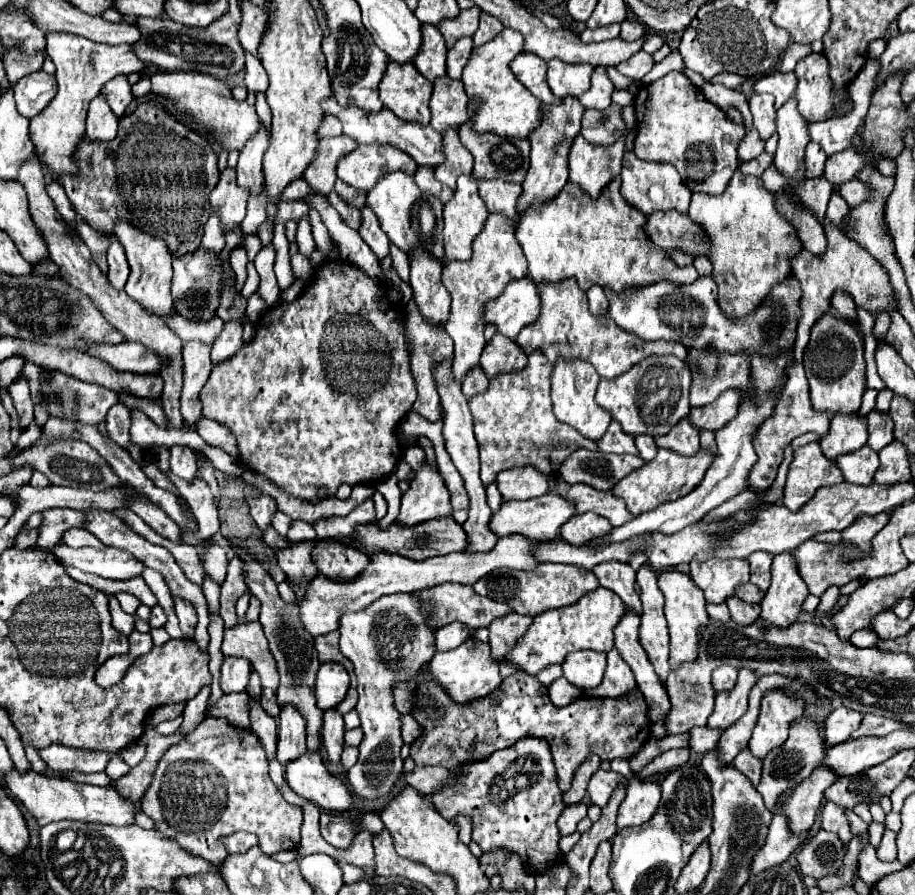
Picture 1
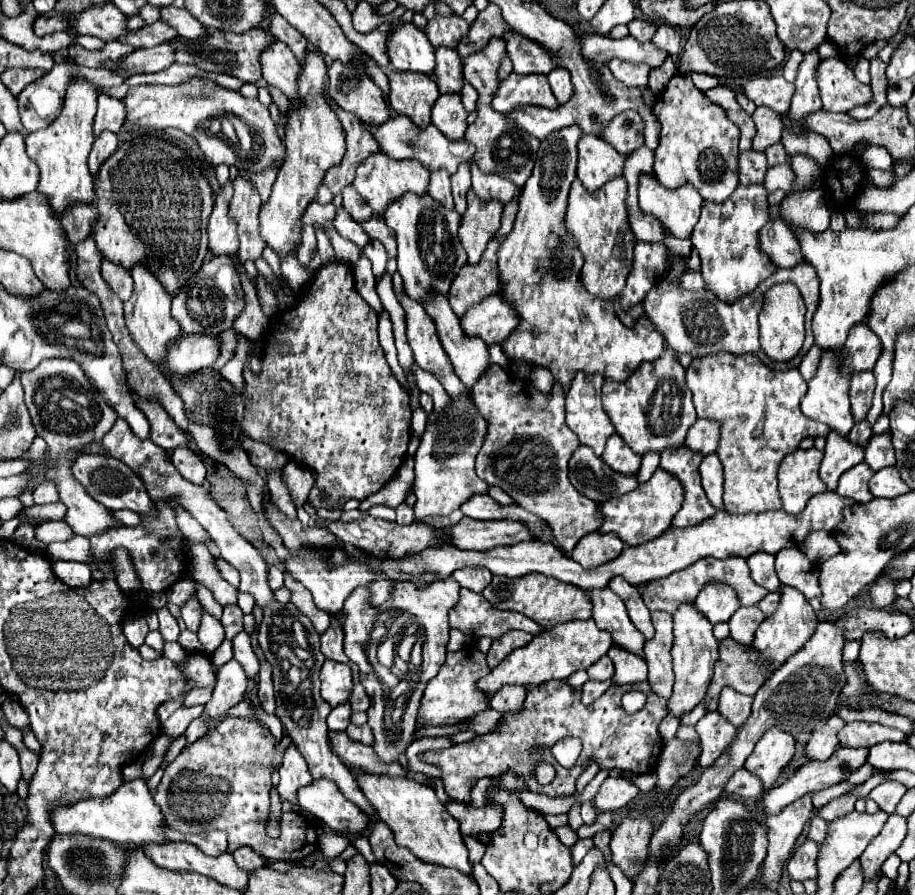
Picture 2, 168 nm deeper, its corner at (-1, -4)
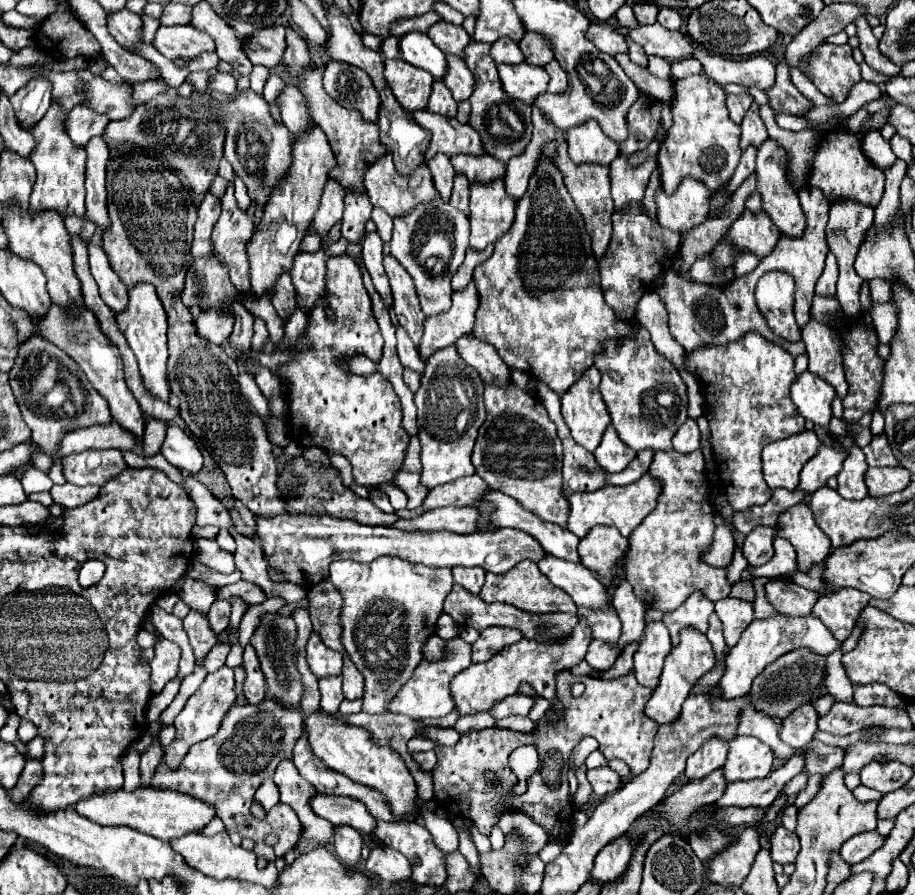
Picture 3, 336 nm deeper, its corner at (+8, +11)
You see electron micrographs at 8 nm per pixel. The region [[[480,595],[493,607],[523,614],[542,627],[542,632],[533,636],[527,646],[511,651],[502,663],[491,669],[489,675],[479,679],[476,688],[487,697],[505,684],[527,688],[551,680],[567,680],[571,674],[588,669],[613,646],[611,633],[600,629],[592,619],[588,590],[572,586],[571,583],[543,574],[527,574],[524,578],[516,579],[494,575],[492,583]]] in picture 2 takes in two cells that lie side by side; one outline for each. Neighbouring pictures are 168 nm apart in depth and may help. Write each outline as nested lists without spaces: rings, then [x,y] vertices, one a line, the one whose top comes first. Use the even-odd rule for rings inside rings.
[[[527,574],[524,578],[516,579],[494,575],[492,583],[487,585],[480,595],[483,595],[483,598],[497,609],[515,611],[527,616],[538,623],[542,630],[549,630],[572,620],[592,618],[592,602],[588,590],[543,574]]]
[[[592,618],[562,623],[549,630],[542,630],[540,634],[533,636],[527,646],[511,651],[502,663],[491,669],[489,675],[479,679],[476,688],[489,697],[505,684],[527,688],[540,686],[551,680],[567,680],[571,674],[588,669],[590,665],[608,653],[612,646],[611,633],[596,626]]]

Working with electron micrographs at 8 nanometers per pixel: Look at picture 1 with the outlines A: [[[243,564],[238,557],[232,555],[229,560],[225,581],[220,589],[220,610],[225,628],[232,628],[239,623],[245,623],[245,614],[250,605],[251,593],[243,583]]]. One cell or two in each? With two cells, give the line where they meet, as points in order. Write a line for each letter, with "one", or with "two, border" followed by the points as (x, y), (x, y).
A: two, border (246, 591), (233, 605), (238, 623)

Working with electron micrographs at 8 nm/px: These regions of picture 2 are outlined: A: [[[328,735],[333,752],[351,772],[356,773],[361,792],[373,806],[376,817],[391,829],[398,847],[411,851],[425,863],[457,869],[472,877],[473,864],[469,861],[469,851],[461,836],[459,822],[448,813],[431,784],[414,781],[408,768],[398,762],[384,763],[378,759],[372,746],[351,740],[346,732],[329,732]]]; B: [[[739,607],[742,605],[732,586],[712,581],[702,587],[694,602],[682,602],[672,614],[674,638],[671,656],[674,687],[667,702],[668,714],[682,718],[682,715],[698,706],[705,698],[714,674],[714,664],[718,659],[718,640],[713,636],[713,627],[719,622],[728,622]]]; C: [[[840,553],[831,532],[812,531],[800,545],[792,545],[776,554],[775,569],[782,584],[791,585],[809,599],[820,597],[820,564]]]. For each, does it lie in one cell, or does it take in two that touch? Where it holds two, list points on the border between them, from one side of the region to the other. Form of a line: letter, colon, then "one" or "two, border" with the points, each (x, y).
A: two, border (356, 773), (360, 771), (383, 773), (390, 776), (409, 776)
B: two, border (694, 602), (694, 606), (713, 625)
C: two, border (797, 547), (808, 557), (818, 565)

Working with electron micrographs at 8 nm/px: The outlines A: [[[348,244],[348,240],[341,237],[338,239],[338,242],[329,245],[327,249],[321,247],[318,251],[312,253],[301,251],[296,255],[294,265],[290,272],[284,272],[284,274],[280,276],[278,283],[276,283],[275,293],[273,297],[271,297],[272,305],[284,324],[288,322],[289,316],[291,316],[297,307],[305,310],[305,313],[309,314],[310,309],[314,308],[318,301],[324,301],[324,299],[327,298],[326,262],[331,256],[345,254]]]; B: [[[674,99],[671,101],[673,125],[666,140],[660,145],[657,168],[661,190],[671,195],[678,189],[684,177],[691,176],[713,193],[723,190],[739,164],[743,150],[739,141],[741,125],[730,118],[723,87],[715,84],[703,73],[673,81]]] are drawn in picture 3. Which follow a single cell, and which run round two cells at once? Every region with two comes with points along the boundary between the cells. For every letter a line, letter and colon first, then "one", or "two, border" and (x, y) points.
A: two, border (289, 272), (296, 294), (295, 302), (297, 306)
B: one

